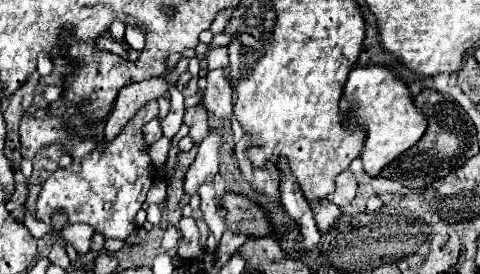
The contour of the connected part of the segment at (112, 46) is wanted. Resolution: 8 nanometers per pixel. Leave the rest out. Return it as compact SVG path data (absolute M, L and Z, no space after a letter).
M104 32L104 34L98 36L98 40L96 40L96 50L100 50L100 52L110 52L110 54L120 54L122 58L128 58L130 46L128 46L126 42L114 40L110 32Z

